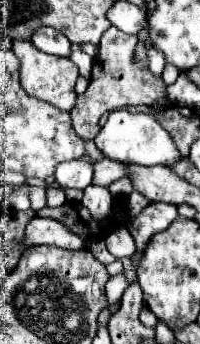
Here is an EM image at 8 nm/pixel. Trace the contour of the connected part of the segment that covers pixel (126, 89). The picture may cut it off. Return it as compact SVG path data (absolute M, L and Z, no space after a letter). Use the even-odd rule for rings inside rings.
M111 26L101 37L99 53L93 59L93 75L87 91L77 97L77 105L71 109L73 127L77 127L77 135L83 139L95 139L99 133L99 119L107 111L137 107L137 105L153 105L159 99L167 97L167 85L161 77L153 75L147 67L139 67L135 61L137 35L128 35Z

